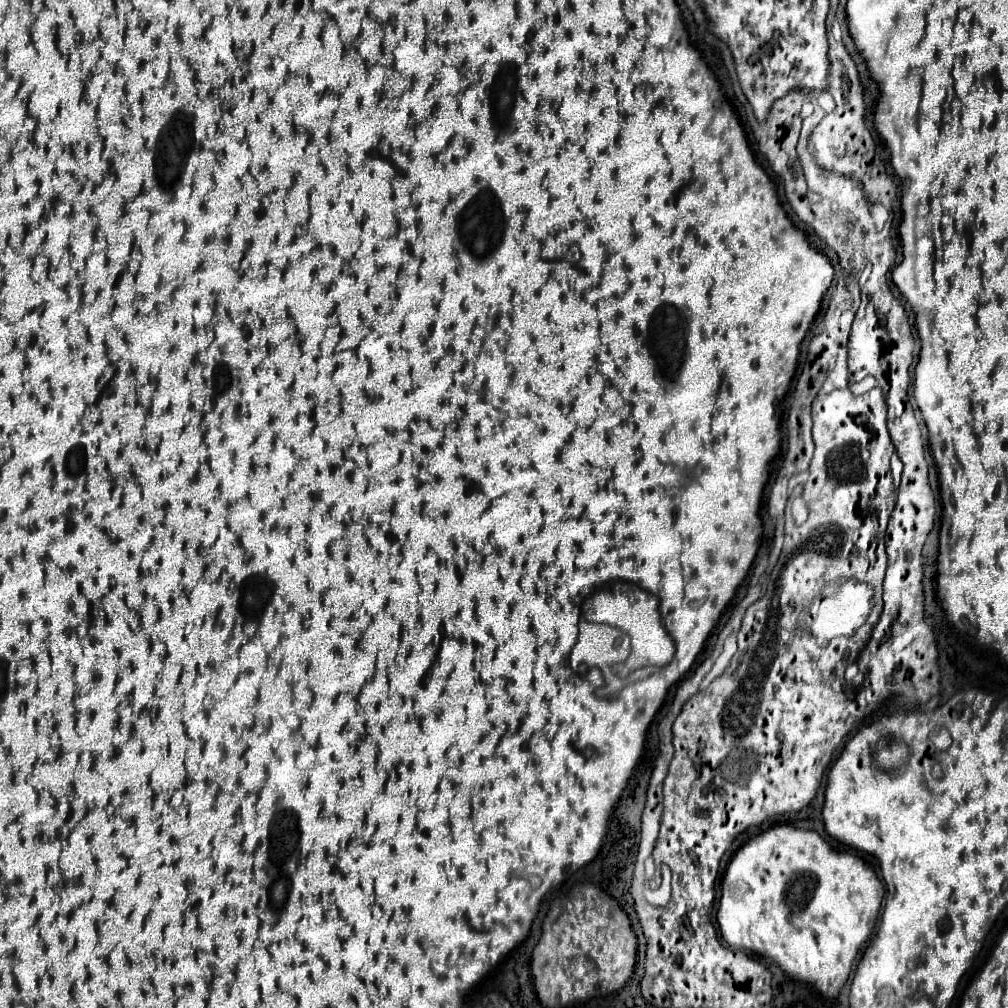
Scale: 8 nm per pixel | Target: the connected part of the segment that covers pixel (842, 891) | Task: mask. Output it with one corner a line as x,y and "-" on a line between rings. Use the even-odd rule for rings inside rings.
781,824
781,826
775,826
775,828
769,828
767,832
755,836
753,840
749,840
733,856
733,860
729,862
727,872
723,876
721,890
723,890
723,896
721,896
719,910
717,910
717,922
719,922
719,928
721,928
723,940
729,946
733,946
733,948
745,948
745,950
751,950
753,954
761,954
761,956
769,958
771,962
775,962
785,972
785,976
789,980
795,980
795,982
801,982
801,984
811,984
827,1000
835,1000
839,996
841,988
845,986
845,982
849,980
851,966
853,966
859,950
867,944
867,940
875,932
875,922
877,922
877,916
879,916
879,910
881,910
881,902
883,902
883,884
879,882
875,870
867,862
863,862
861,858
857,858
857,856
853,856
849,852
833,850
817,832
799,830
799,828
789,826
789,824

